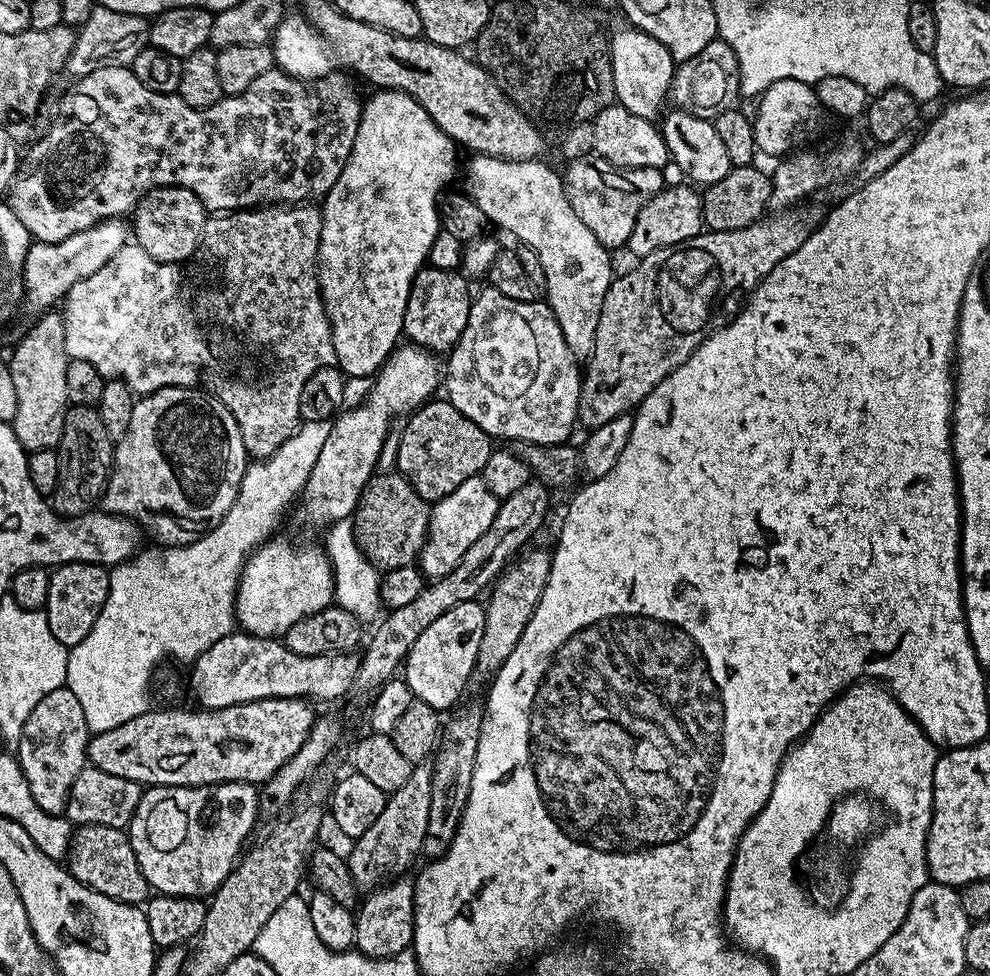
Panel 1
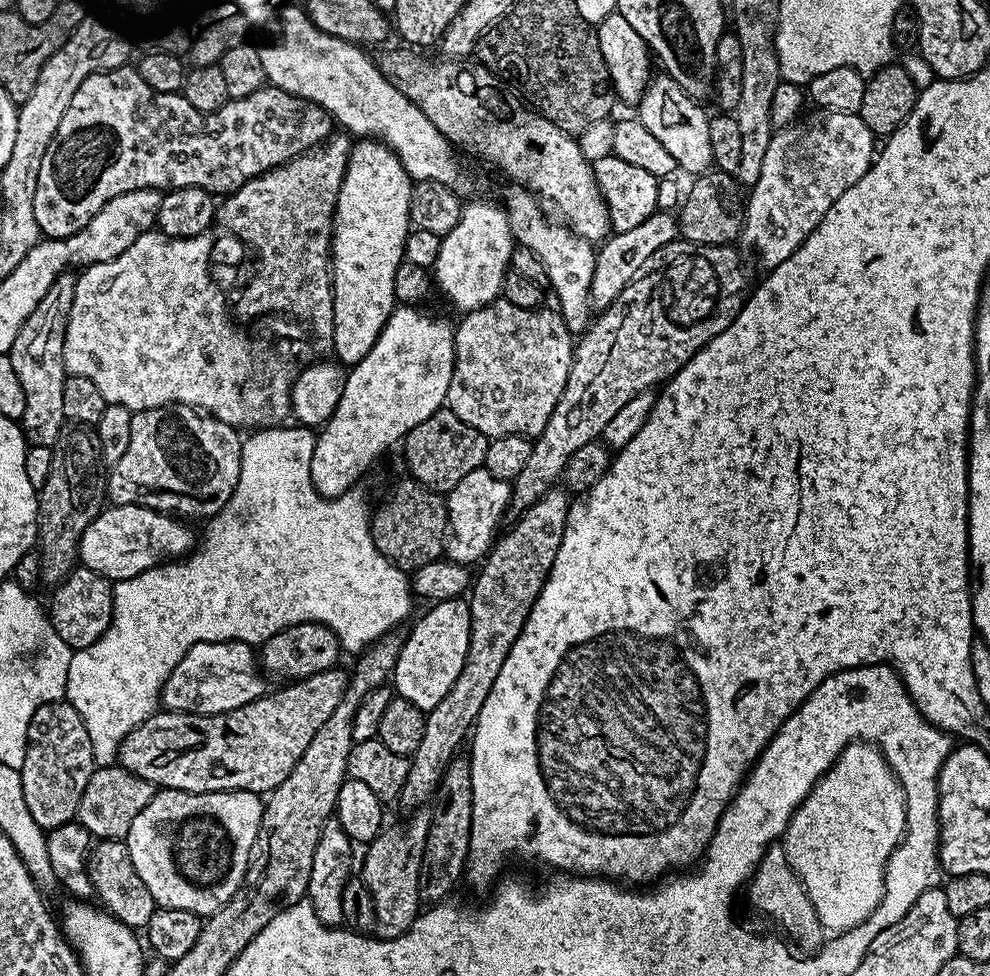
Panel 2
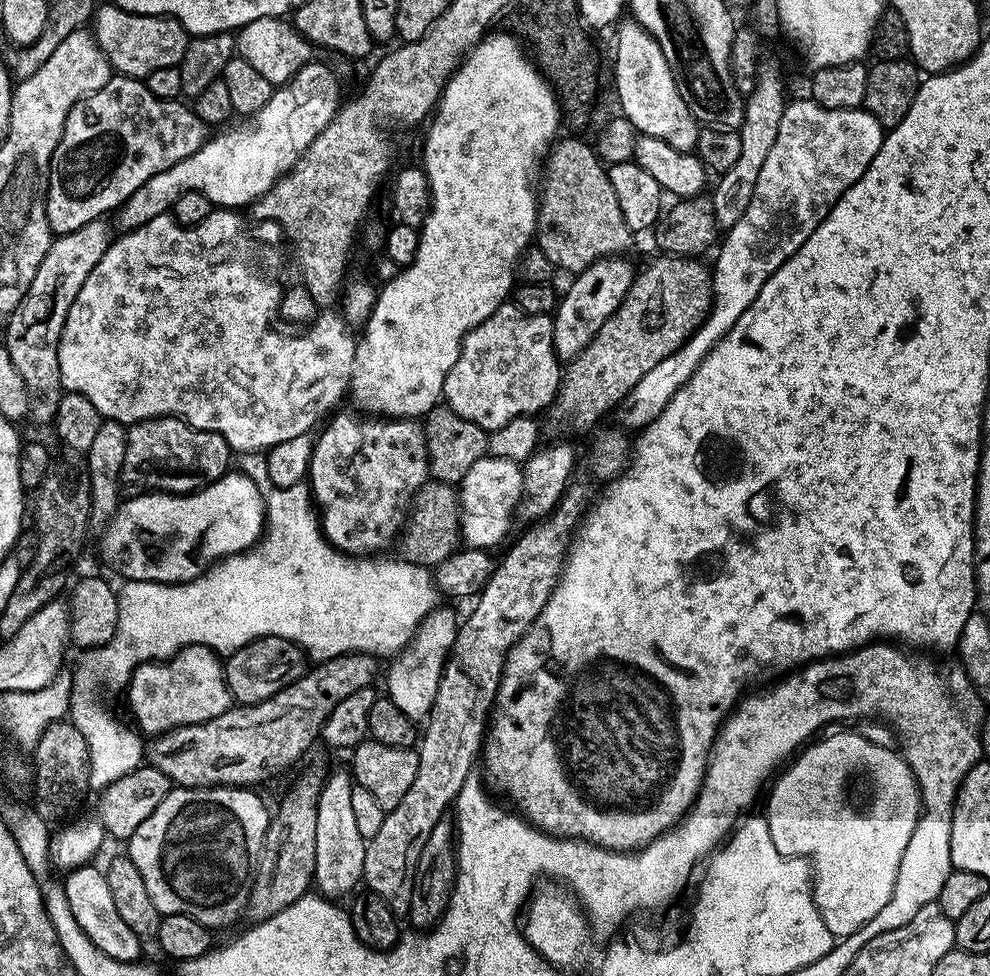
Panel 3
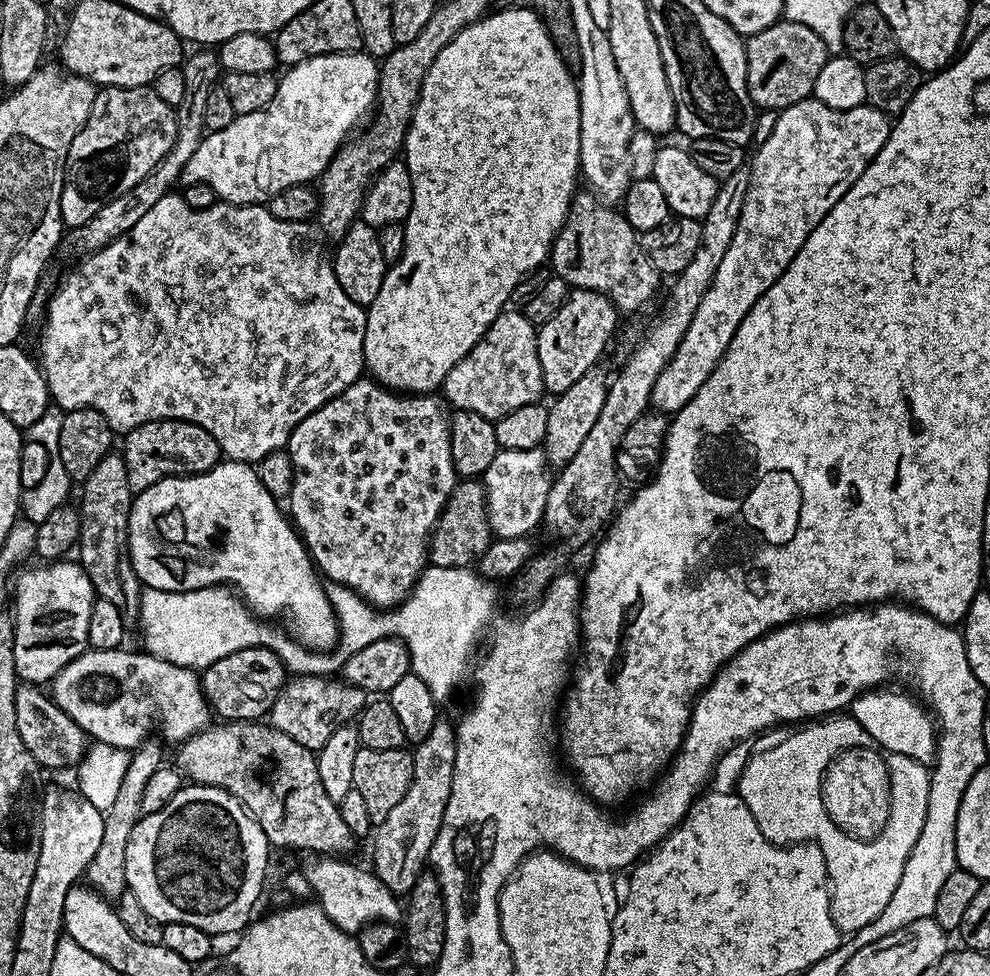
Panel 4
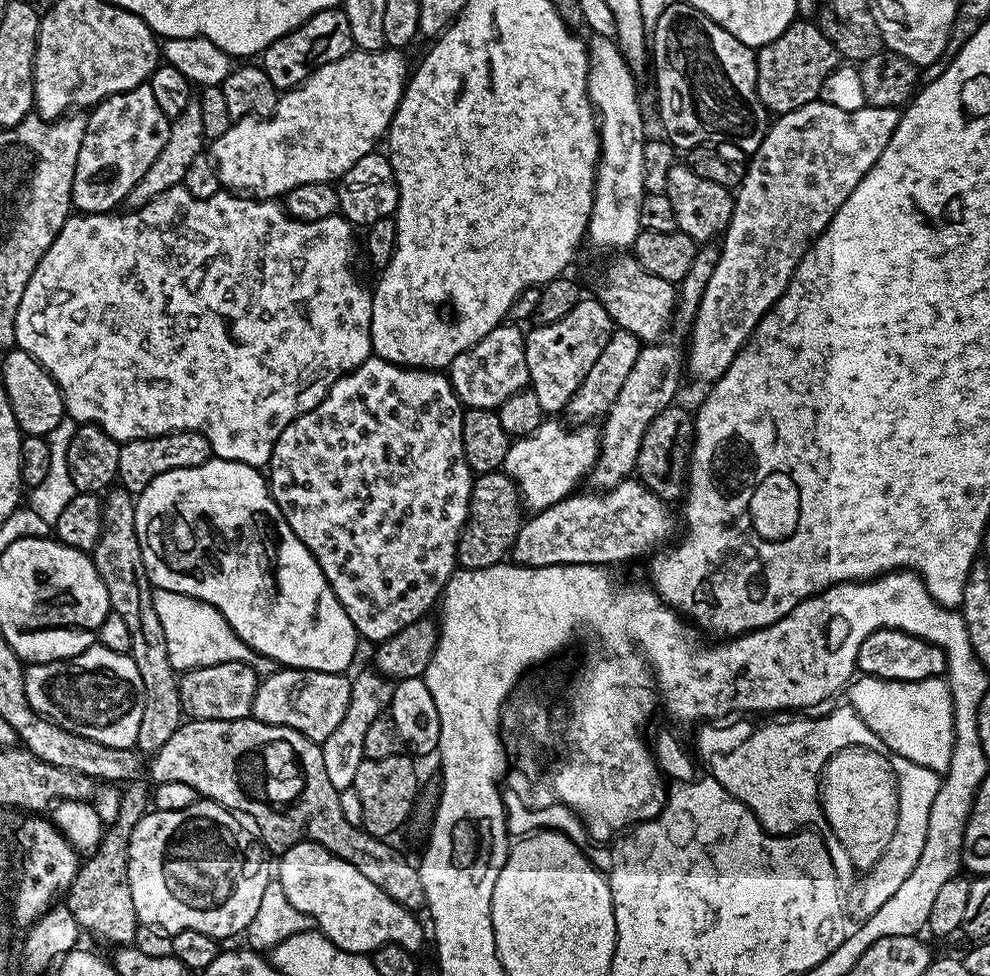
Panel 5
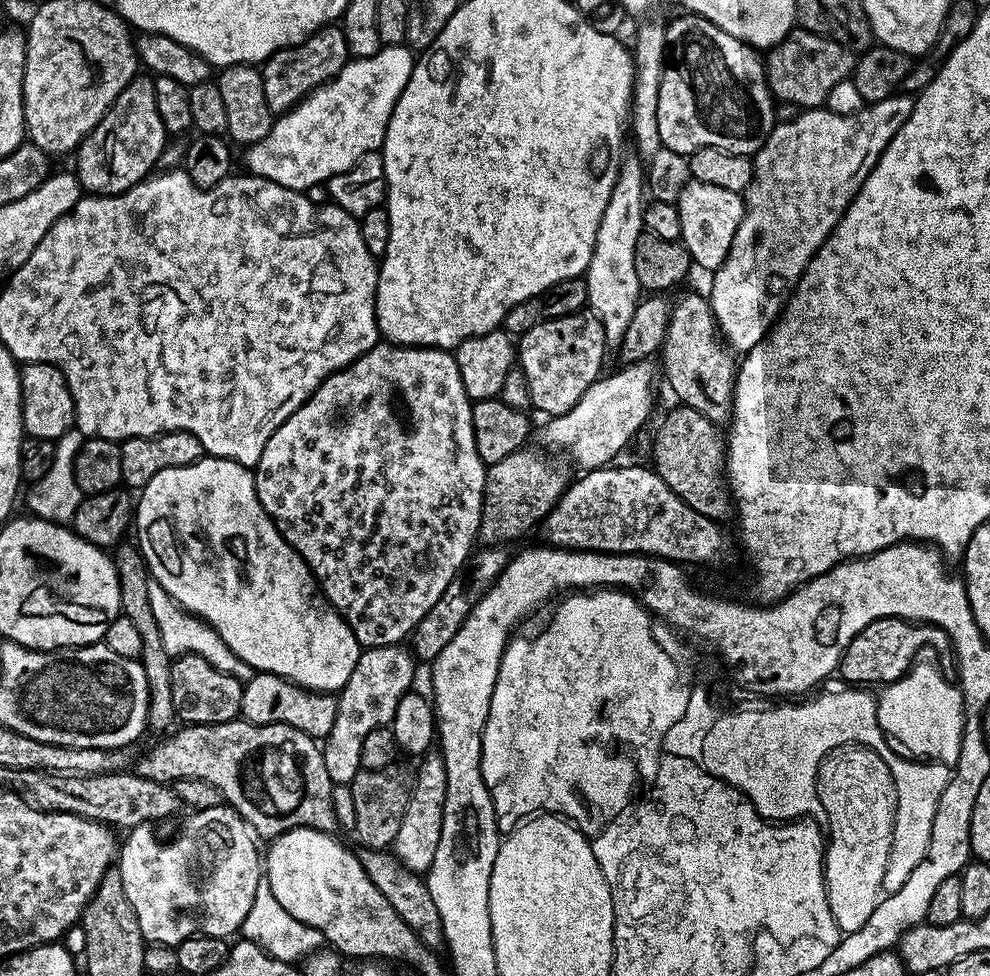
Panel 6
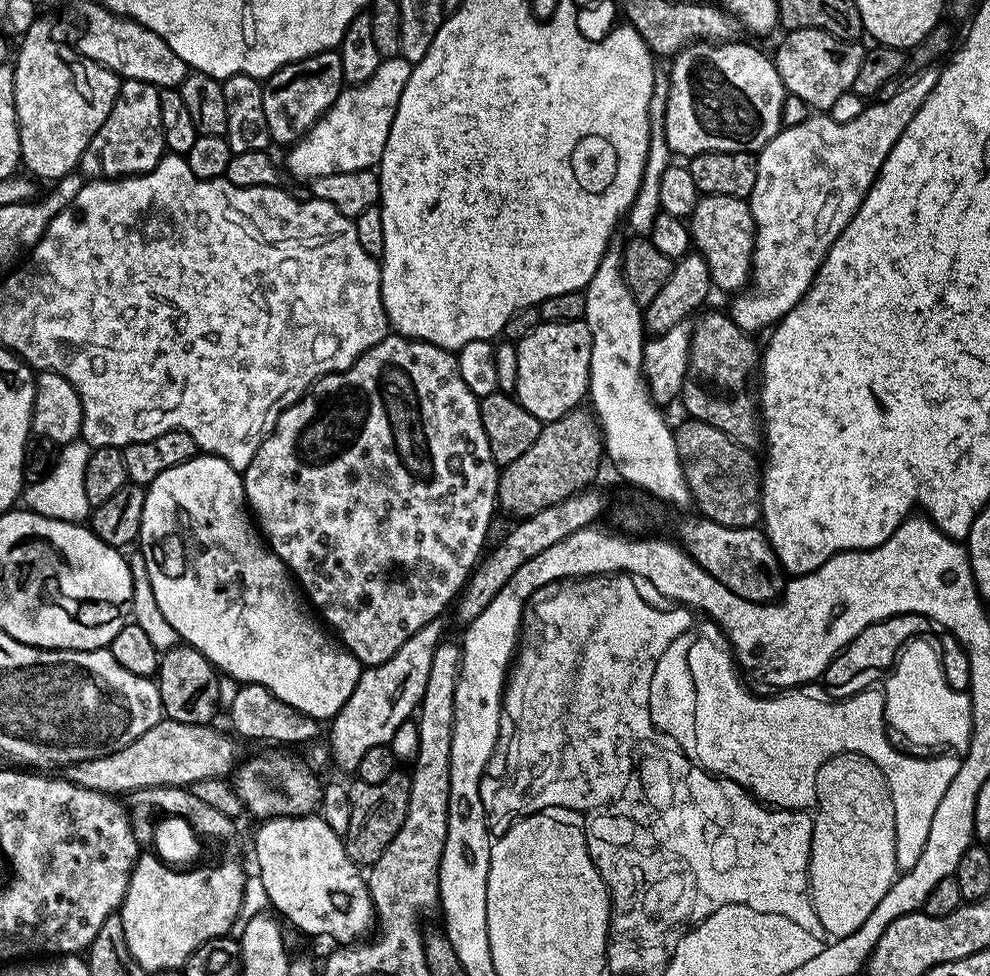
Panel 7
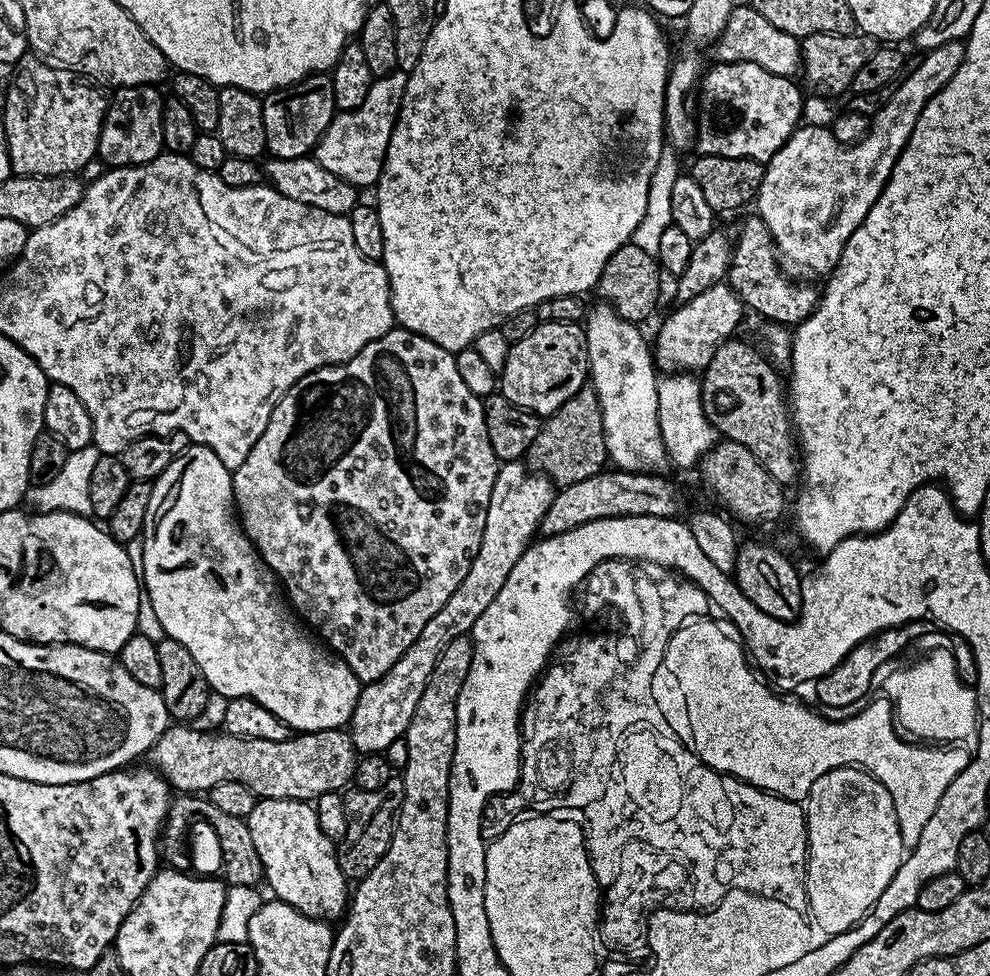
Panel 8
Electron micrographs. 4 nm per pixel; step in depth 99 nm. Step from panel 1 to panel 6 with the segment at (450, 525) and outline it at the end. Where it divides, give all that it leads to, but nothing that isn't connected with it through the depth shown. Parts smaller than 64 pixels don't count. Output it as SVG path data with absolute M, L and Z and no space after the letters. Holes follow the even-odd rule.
M651 359L629 363L628 368L605 379L599 386L586 390L586 394L566 414L553 416L540 432L540 440L548 448L565 452L580 470L602 468L612 460L635 434L636 428L644 424L644 419L652 412L652 379L656 372Z

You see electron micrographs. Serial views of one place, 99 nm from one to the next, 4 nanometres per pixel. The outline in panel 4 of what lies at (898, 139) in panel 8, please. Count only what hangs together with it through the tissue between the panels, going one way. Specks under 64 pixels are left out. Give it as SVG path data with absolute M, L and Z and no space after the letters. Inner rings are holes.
M809 98L783 109L777 116L780 117L777 118L772 133L761 142L753 162L751 159L752 177L746 190L746 202L742 202L742 218L738 218L738 230L734 230L734 242L730 242L730 250L726 250L726 258L722 258L722 263L718 266L718 274L714 274L714 282L710 286L710 290L706 290L702 302L698 302L698 310L694 314L674 358L670 358L670 362L664 367L662 374L658 374L658 382L654 382L651 407L661 414L674 414L678 410L682 410L682 406L686 406L686 402L690 402L690 398L694 398L694 394L698 394L698 386L702 386L702 382L706 382L706 378L710 378L710 374L718 366L718 362L723 360L724 352L730 346L730 338L734 338L742 318L746 318L746 314L754 306L754 302L758 302L758 298L762 298L762 294L766 294L766 290L770 290L770 286L774 286L774 282L784 273L786 266L790 266L794 254L798 254L798 250L802 250L802 246L808 235L814 230L814 226L818 226L818 222L822 222L822 218L826 218L826 214L830 214L832 207L844 197L846 190L850 190L850 186L854 186L854 182L858 182L858 178L866 170L866 166L876 157L878 150L882 150L890 131L889 117L867 103L860 104L854 110L834 110L814 98Z

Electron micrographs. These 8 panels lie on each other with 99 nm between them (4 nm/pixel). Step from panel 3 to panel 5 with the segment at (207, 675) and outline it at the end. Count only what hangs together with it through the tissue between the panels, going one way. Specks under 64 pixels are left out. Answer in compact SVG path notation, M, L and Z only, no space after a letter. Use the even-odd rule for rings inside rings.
M93 646L69 660L33 664L25 671L25 696L39 715L66 731L110 747L131 748L142 722L142 674L127 652Z

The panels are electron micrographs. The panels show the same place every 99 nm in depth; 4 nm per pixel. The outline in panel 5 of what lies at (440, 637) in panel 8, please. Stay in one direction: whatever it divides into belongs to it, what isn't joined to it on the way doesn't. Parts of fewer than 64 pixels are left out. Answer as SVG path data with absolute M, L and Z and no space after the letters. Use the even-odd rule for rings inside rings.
M375 670L360 672L351 677L352 693L350 694L350 706L346 706L346 718L338 722L338 730L330 734L330 738L322 741L324 749L324 761L326 762L326 774L330 774L330 782L337 788L343 790L351 788L354 782L354 774L358 774L358 766L364 758L364 747L362 742L366 739L366 730L374 718L385 715L392 703L393 681L386 676L381 676Z

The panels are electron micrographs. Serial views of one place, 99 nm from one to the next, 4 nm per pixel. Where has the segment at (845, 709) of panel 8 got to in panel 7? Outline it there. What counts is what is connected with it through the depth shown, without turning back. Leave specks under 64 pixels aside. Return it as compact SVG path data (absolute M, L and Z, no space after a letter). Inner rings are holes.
M907 612L901 616L891 616L885 620L880 620L877 624L866 626L866 630L858 633L853 640L840 651L840 655L834 657L828 663L828 668L824 671L822 684L828 687L827 695L832 698L843 698L857 687L856 684L863 676L868 676L871 672L883 673L895 665L900 649L909 640L924 638L929 635L928 631L934 628L933 621L923 616L917 616Z

